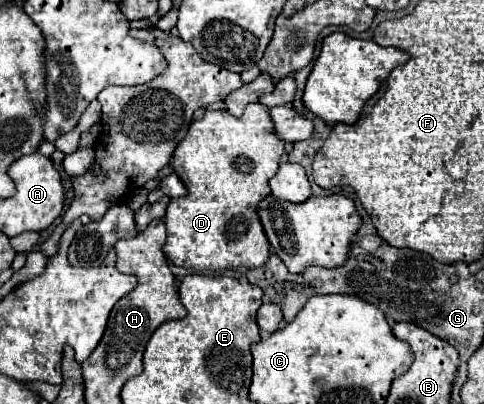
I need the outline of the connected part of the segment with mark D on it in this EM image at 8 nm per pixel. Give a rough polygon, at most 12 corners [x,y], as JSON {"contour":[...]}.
{"contour":[[267,107],[205,111],[171,167],[165,257],[263,267],[255,203],[285,143]]}

